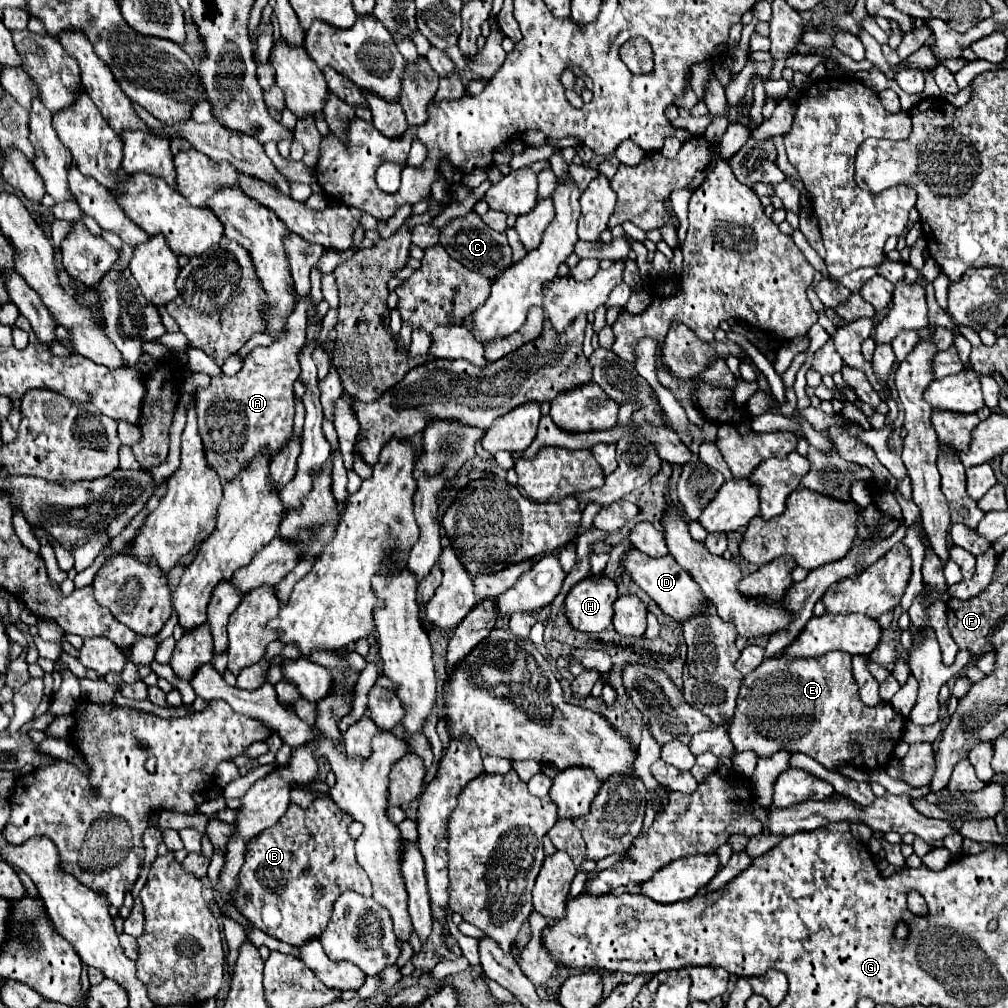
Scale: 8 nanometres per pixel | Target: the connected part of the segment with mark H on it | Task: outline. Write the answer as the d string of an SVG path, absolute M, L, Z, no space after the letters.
M593 575L577 585L565 597L565 615L573 629L593 633L603 631L613 619L613 601L617 599L615 583L605 575Z

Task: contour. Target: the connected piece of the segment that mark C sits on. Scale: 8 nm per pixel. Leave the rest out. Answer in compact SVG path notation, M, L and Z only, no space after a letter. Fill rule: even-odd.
M469 213L465 217L451 219L445 227L441 227L439 245L445 245L445 251L455 261L463 263L467 269L483 273L489 279L493 279L497 273L503 273L511 265L511 247L507 243L505 233L497 233L489 229L477 213Z

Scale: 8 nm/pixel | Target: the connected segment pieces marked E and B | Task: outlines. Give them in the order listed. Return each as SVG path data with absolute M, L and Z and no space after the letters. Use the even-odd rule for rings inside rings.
M833 651L817 659L799 659L789 655L765 659L761 667L741 681L733 721L729 719L725 729L737 751L751 749L759 757L771 757L773 753L787 749L791 753L805 753L827 769L837 769L841 763L849 763L857 769L885 769L893 759L893 749L901 739L903 725L903 717L889 703L883 701L873 709L861 703L857 697L857 683L851 675L851 655Z
M331 797L315 799L307 809L297 805L289 805L287 813L277 821L277 825L259 833L247 847L245 863L239 873L239 889L237 889L237 909L245 915L245 919L261 929L263 933L285 941L289 945L305 945L309 937L321 937L325 925L329 923L333 903L343 891L355 891L359 895L371 895L371 881L365 869L355 859L355 841L349 837L347 827L353 821L349 813L337 807Z

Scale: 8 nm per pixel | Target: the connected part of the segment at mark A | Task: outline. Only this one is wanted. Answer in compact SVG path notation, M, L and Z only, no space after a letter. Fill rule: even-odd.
M299 301L295 311L287 319L285 335L269 347L255 347L243 361L243 367L237 375L217 375L211 379L207 389L197 389L197 415L199 415L199 433L205 445L205 455L209 465L219 473L221 481L231 481L243 469L243 463L259 453L261 447L269 447L273 455L287 443L293 431L293 415L295 415L295 393L293 383L299 377L299 351L307 339L307 309L305 301Z

